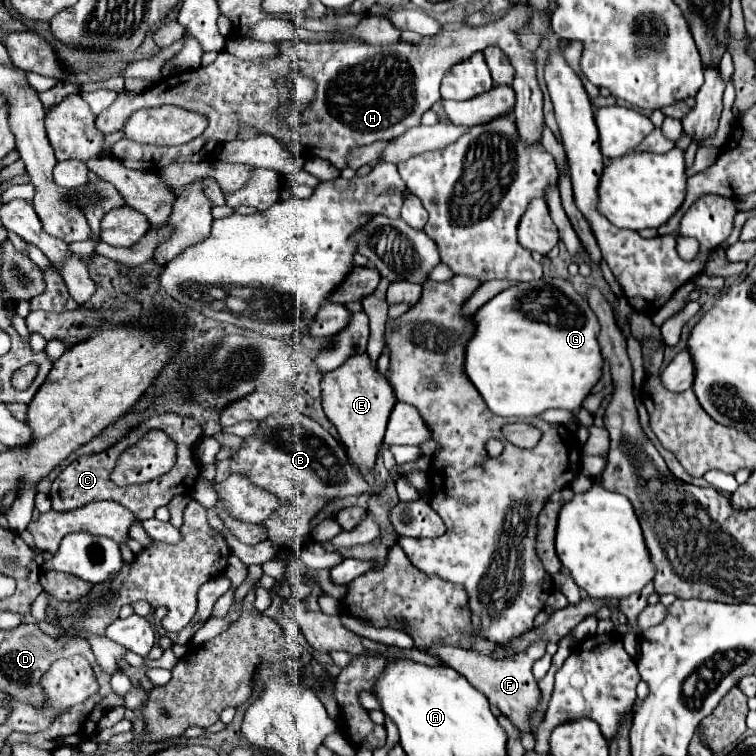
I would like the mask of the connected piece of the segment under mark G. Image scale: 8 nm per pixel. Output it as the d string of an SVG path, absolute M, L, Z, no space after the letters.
M537 279L501 291L473 315L475 335L467 343L465 371L487 407L501 417L535 417L547 409L581 409L585 397L603 373L603 355L597 341L599 321L587 301L563 279Z

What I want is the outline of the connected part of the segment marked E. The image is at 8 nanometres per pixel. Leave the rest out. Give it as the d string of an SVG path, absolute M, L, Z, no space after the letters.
M363 353L347 359L339 369L325 373L321 389L323 389L325 415L337 427L349 463L359 471L359 475L369 473L375 467L375 461L379 457L385 427L391 409L397 401L393 397L393 387L375 369L375 363L371 363L367 353Z

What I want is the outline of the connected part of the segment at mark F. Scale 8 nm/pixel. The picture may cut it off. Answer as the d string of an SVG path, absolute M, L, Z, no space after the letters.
M535 643L527 651L517 653L515 657L505 659L505 661L491 659L491 657L481 655L477 651L465 651L459 647L445 647L445 645L435 645L433 649L429 649L429 653L439 655L447 665L451 665L455 671L459 671L475 689L485 693L489 703L497 705L501 709L501 713L507 715L521 733L533 731L531 729L531 715L541 701L541 691L537 687L537 681L533 679L531 667L537 659L541 659L545 655L545 643Z

